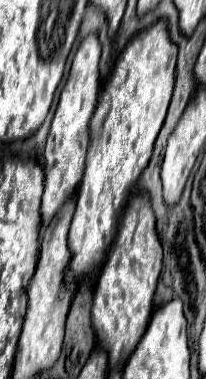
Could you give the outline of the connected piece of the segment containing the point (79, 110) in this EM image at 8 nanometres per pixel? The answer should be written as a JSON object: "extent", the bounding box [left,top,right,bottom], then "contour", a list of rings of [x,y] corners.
{"extent":[42,34,100,224],"contour":[[[90,34],[82,40],[70,68],[70,76],[62,88],[60,102],[52,120],[50,128],[50,144],[52,150],[44,152],[44,196],[42,196],[42,222],[48,224],[50,218],[60,210],[62,202],[66,198],[72,198],[78,190],[78,184],[84,174],[84,160],[86,160],[86,150],[88,150],[88,140],[90,140],[90,118],[96,108],[100,84],[98,84],[98,60],[100,60],[100,42],[98,34]]]}

